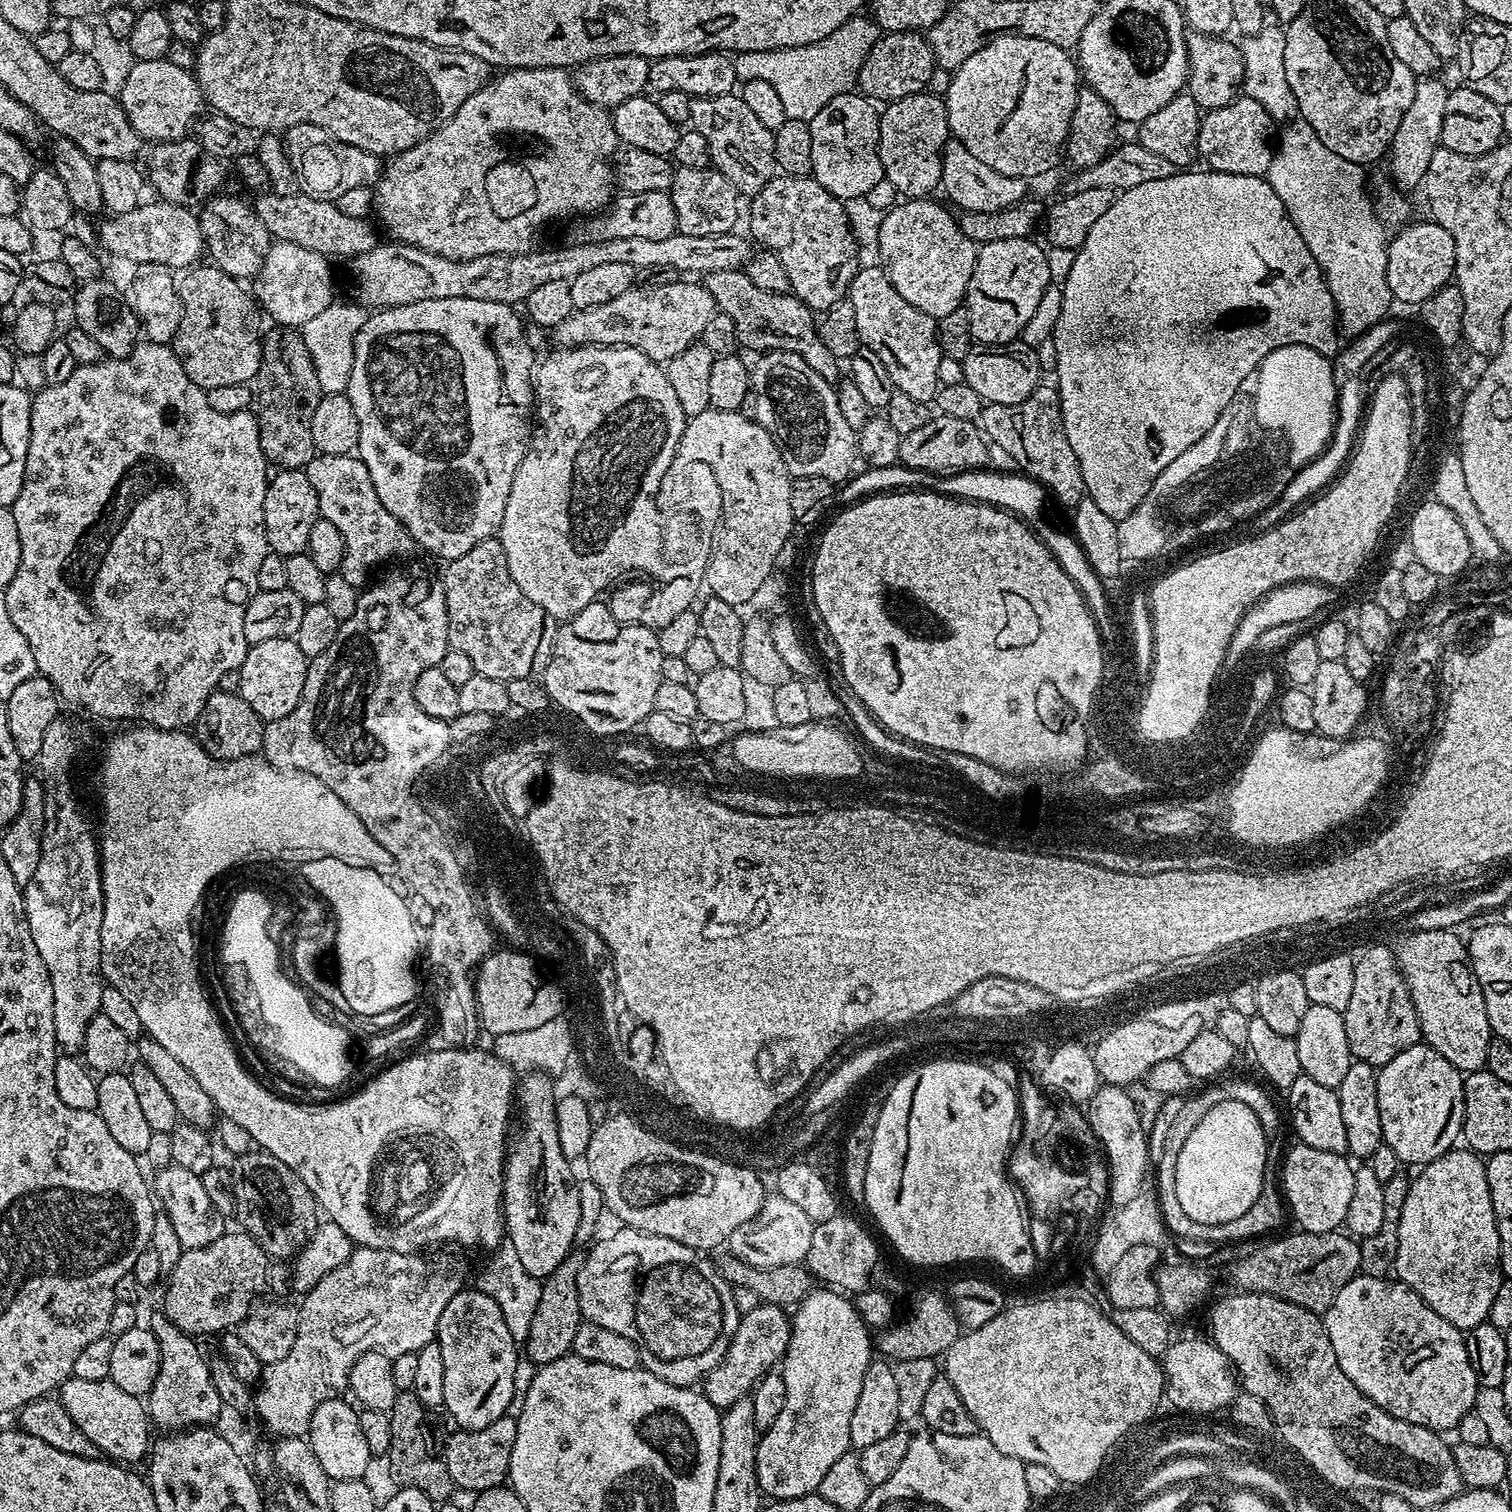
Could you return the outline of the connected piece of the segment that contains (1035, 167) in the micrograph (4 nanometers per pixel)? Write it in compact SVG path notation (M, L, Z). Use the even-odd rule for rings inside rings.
M1001 34L991 37L987 44L970 54L970 58L966 58L951 76L948 93L942 96L948 115L948 130L963 148L978 158L978 162L986 162L986 166L998 170L998 174L1031 178L1050 171L1056 159L1059 156L1061 159L1082 84L1078 65L1069 49L1054 46L1054 42L1042 38Z

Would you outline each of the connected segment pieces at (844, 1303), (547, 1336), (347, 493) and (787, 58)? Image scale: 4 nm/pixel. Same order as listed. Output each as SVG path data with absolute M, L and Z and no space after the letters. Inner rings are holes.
M816 1286L801 1298L794 1311L790 1316L790 1342L778 1368L778 1375L784 1380L785 1386L782 1414L774 1418L774 1426L767 1428L760 1436L756 1447L758 1486L761 1493L773 1501L813 1495L819 1489L822 1477L830 1470L830 1466L834 1466L838 1458L849 1455L852 1448L850 1418L854 1415L854 1406L858 1406L862 1378L866 1378L868 1365L874 1359L873 1333L847 1295L828 1286Z
M570 1254L561 1262L560 1268L544 1277L541 1283L541 1300L530 1319L529 1334L522 1341L523 1351L526 1356L528 1351L527 1359L533 1365L549 1364L571 1353L574 1334L578 1334L582 1323L580 1305L576 1302L576 1273L580 1271L581 1263L579 1255Z
M316 454L308 461L303 471L310 486L314 486L318 494L320 516L334 522L336 529L342 533L344 561L341 571L346 582L357 586L367 585L368 571L371 568L376 568L395 556L417 551L418 545L404 524L398 522L398 518L394 518L394 514L386 510L386 506L382 506L382 498L378 498L378 490L374 490L374 482L370 482L370 470L366 470L359 455Z
M857 14L818 42L797 48L774 48L771 52L736 52L732 65L737 81L774 86L788 119L810 121L830 98L853 87L866 54L870 54L881 35L880 27L867 15Z

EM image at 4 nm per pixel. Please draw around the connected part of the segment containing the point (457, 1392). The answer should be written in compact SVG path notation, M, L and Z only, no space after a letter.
M476 1286L465 1287L463 1292L454 1294L446 1310L442 1310L434 1343L442 1350L446 1373L444 1408L452 1415L455 1427L460 1430L482 1430L490 1426L490 1422L498 1422L498 1418L505 1416L511 1409L508 1407L512 1404L512 1398L518 1394L515 1370L522 1363L522 1356L498 1303Z

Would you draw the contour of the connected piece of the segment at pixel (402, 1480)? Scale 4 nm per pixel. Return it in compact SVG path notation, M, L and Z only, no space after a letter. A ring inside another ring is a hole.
M400 1390L396 1393L396 1401L390 1418L390 1446L386 1453L388 1459L388 1472L392 1475L393 1485L401 1488L413 1488L422 1490L433 1502L444 1502L454 1492L454 1485L450 1474L446 1470L446 1462L443 1455L438 1451L438 1440L428 1425L429 1409L424 1407L422 1402L411 1390Z

